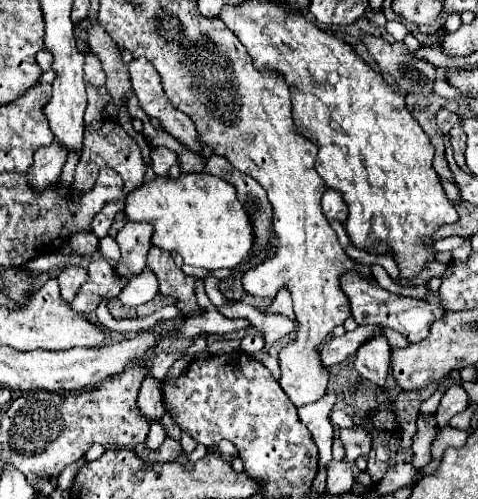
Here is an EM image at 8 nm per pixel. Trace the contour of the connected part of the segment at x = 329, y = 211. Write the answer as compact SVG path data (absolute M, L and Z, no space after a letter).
M334 189L324 191L324 215L328 219L338 219L338 221L344 221L348 217L348 207L342 195Z

